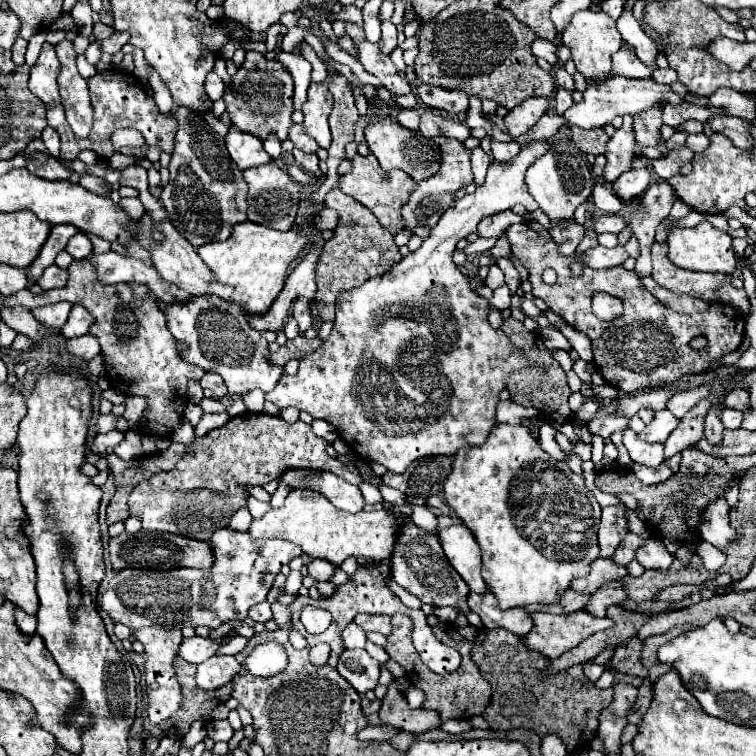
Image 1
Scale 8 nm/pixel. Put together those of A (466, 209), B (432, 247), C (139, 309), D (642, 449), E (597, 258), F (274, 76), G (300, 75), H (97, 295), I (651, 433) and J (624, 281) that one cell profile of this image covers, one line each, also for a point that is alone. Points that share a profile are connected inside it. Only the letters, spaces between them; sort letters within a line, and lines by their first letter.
A B
C H
D
E
F
G
I
J

